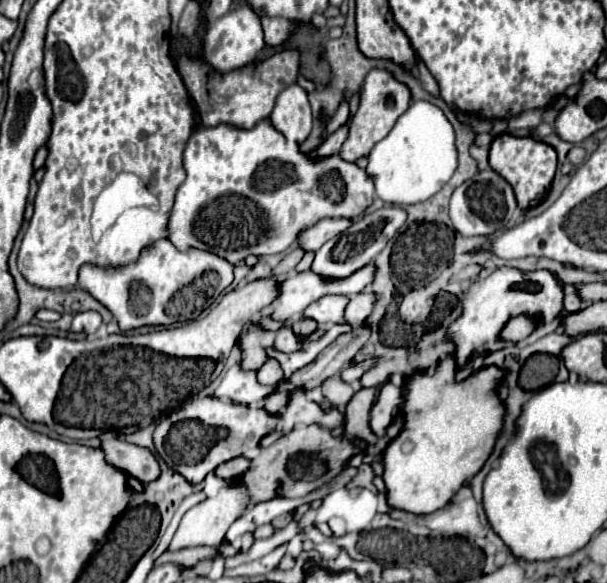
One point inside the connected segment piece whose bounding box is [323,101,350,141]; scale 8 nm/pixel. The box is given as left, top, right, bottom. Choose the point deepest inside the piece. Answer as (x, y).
(341, 116)

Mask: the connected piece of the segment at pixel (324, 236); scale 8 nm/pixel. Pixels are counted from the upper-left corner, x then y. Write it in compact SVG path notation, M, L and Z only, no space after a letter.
M322 219L300 235L300 247L306 251L318 251L328 239L340 235L350 225L352 225L350 219Z

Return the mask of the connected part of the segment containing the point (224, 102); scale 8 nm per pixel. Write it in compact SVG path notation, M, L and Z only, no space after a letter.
M284 49L268 57L266 61L252 63L248 67L242 67L238 71L230 71L226 75L216 73L210 65L198 59L178 59L178 71L190 91L190 97L194 99L198 107L198 115L202 119L202 125L214 127L220 123L232 123L242 129L254 127L258 121L270 117L276 97L298 81L300 77L300 51L296 49Z

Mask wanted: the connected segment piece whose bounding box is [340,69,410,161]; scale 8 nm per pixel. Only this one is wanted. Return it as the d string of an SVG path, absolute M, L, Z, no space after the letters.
M372 69L364 79L364 85L362 85L362 91L360 91L360 105L358 105L356 115L352 115L350 135L340 149L340 157L346 159L346 161L358 161L360 157L368 157L372 147L392 131L394 123L398 121L398 117L408 107L410 107L408 87L398 83L388 71Z

